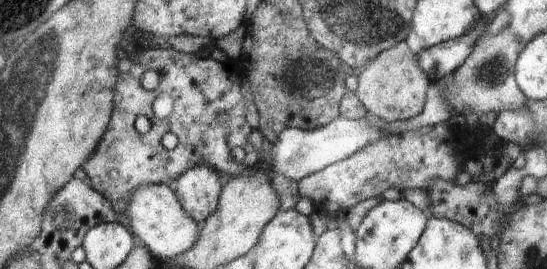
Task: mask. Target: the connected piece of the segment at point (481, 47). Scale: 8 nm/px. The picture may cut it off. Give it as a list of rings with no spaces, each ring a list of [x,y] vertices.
[[[510,28],[495,34],[486,29],[475,41],[471,57],[466,59],[458,70],[444,78],[444,83],[440,87],[444,101],[450,103],[457,115],[462,116],[468,111],[480,116],[490,111],[520,109],[528,99],[518,87],[515,65],[524,46]]]

